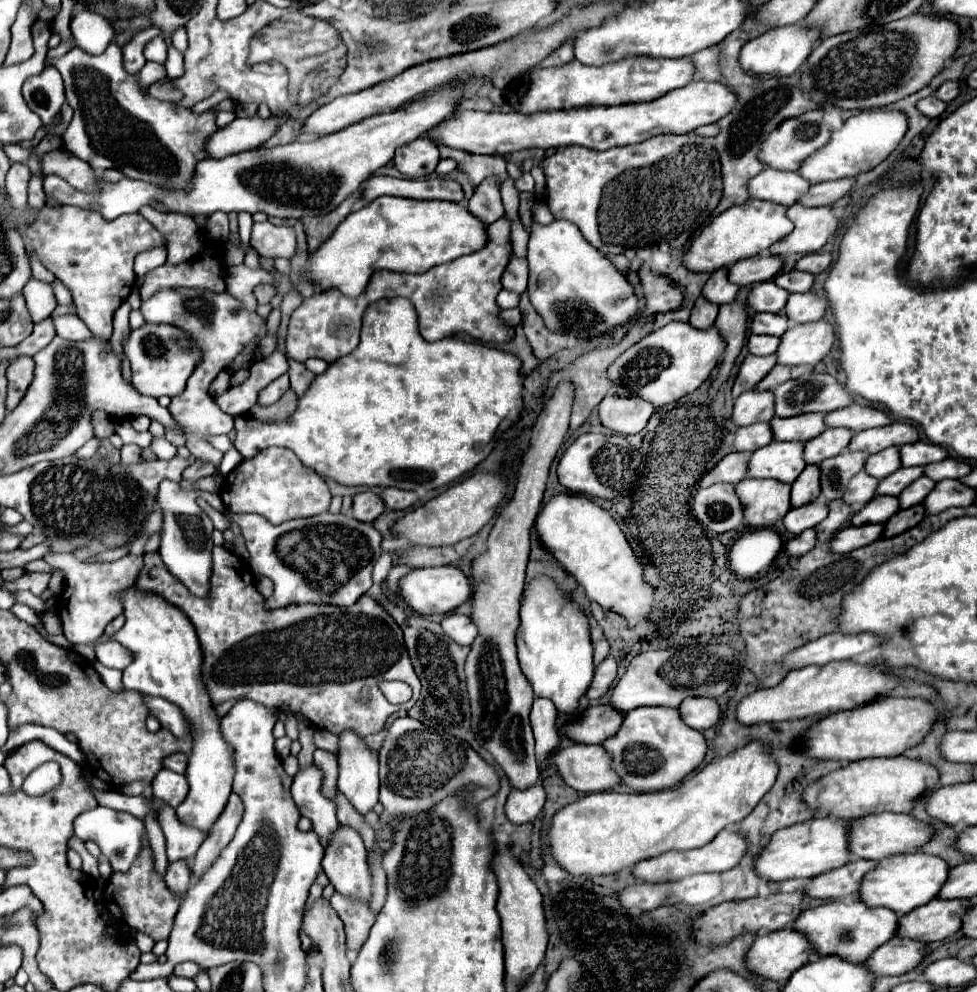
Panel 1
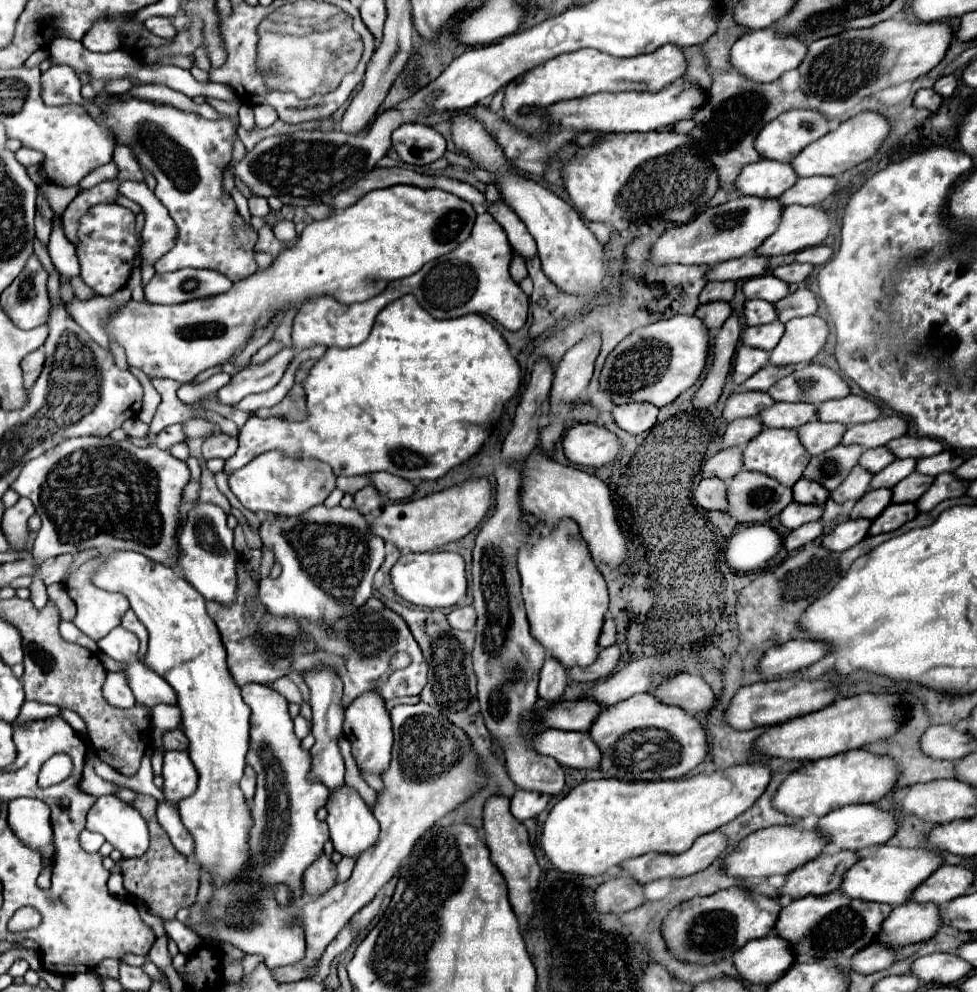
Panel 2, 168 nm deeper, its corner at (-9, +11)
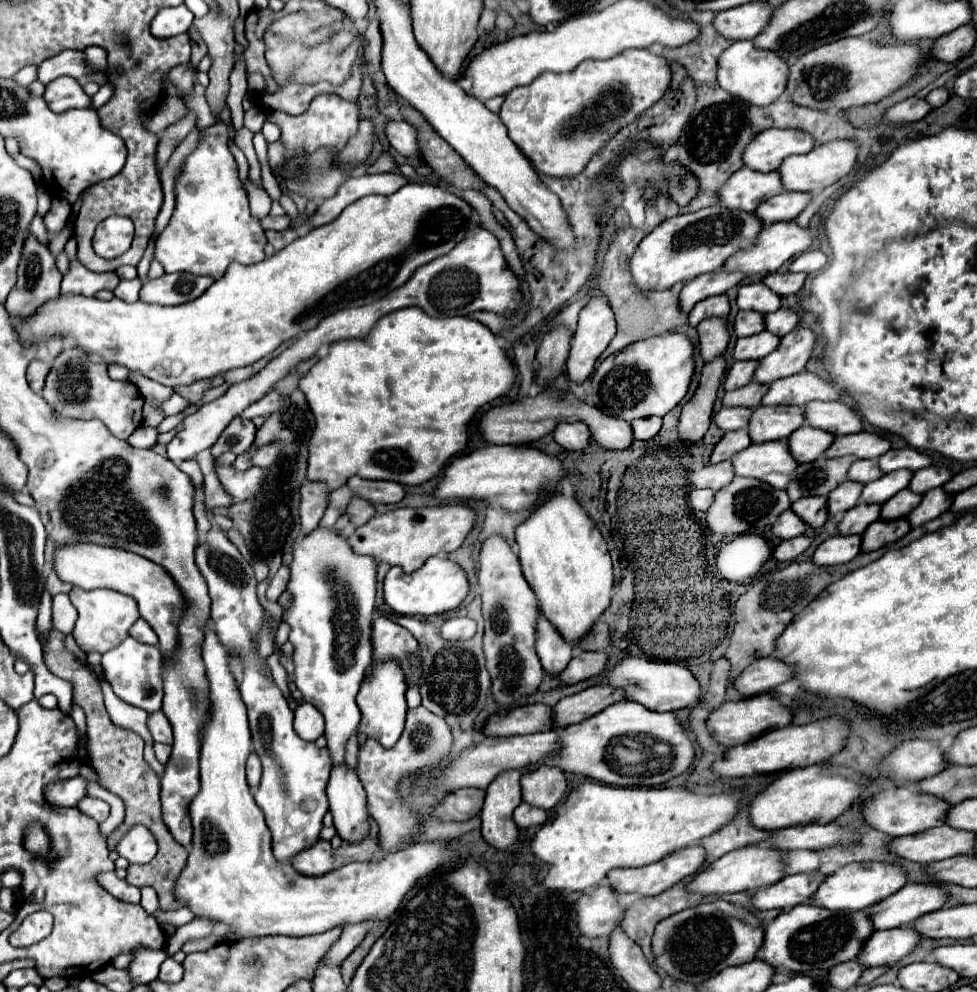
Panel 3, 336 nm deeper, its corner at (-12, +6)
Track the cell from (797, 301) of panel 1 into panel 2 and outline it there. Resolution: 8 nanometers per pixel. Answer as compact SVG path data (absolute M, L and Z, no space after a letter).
M803 287L803 289L797 289L795 293L783 297L781 301L777 301L775 307L777 307L777 313L779 313L779 321L787 323L793 317L813 315L819 307L819 299L811 289Z

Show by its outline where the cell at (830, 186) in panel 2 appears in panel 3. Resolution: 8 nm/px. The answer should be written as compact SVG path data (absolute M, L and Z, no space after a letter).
M782 192L782 194L772 196L766 202L762 202L754 210L754 214L764 226L770 226L774 222L788 222L788 220L794 220L802 212L802 208L810 202L810 198L812 198L812 194Z

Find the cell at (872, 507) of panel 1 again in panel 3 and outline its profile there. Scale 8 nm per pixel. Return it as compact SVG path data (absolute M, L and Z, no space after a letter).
M858 504L844 514L844 518L838 524L838 532L842 536L862 534L866 526L870 526L870 522L878 518L880 518L880 504Z

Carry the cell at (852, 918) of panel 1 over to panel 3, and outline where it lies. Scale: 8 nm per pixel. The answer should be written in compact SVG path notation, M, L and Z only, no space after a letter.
M800 904L790 910L782 910L766 926L760 956L772 968L782 968L786 972L800 974L814 968L830 970L836 964L854 960L870 934L872 922L864 910L822 910L820 906Z

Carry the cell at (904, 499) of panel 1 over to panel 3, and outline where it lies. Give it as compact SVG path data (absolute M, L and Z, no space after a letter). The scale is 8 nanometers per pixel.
M908 488L900 490L894 498L890 498L888 502L882 504L882 512L880 512L880 520L898 520L898 518L906 518L910 514L910 510L914 510L920 502L920 494L910 492Z

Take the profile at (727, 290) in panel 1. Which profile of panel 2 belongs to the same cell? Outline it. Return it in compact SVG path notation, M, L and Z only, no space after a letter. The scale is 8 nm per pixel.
M709 281L701 295L699 301L707 303L707 301L731 301L735 295L735 283L733 281Z

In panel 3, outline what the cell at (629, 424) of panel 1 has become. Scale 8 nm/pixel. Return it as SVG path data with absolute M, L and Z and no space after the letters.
M658 416L640 418L640 420L634 420L630 426L634 430L634 438L636 440L650 440L650 438L654 438L660 432L662 418L658 418Z

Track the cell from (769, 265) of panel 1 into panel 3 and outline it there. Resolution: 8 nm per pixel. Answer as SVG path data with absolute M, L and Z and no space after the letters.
M724 270L702 274L702 276L684 284L684 288L680 290L680 296L678 296L678 306L684 314L688 314L696 306L698 300L718 296L718 294L726 294L726 290L736 286L742 278L744 276L738 274L738 272L726 274Z

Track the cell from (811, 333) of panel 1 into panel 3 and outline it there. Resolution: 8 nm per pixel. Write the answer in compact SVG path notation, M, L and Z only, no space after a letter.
M806 328L792 330L780 340L774 352L770 352L766 358L758 362L754 380L762 384L772 384L774 380L802 372L806 362L810 360L814 342L816 342L816 336L812 330L806 330Z

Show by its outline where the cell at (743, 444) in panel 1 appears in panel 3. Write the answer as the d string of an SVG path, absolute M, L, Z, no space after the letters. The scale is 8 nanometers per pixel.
M736 430L736 432L726 432L718 444L714 446L712 450L712 456L710 456L710 464L718 464L718 462L724 462L724 460L730 460L732 454L748 448L752 444L750 436L746 434L746 430Z

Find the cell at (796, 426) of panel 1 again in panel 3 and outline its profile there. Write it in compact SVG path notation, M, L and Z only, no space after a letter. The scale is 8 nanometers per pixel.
M758 406L750 416L748 434L754 444L788 438L804 424L800 406Z

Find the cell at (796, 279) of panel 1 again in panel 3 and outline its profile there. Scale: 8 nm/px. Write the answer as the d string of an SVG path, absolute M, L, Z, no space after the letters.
M786 272L786 274L768 274L764 276L764 284L776 292L778 296L790 296L790 294L796 294L802 286L804 286L804 280L806 280L806 274L800 272L800 274L792 274L792 272Z

